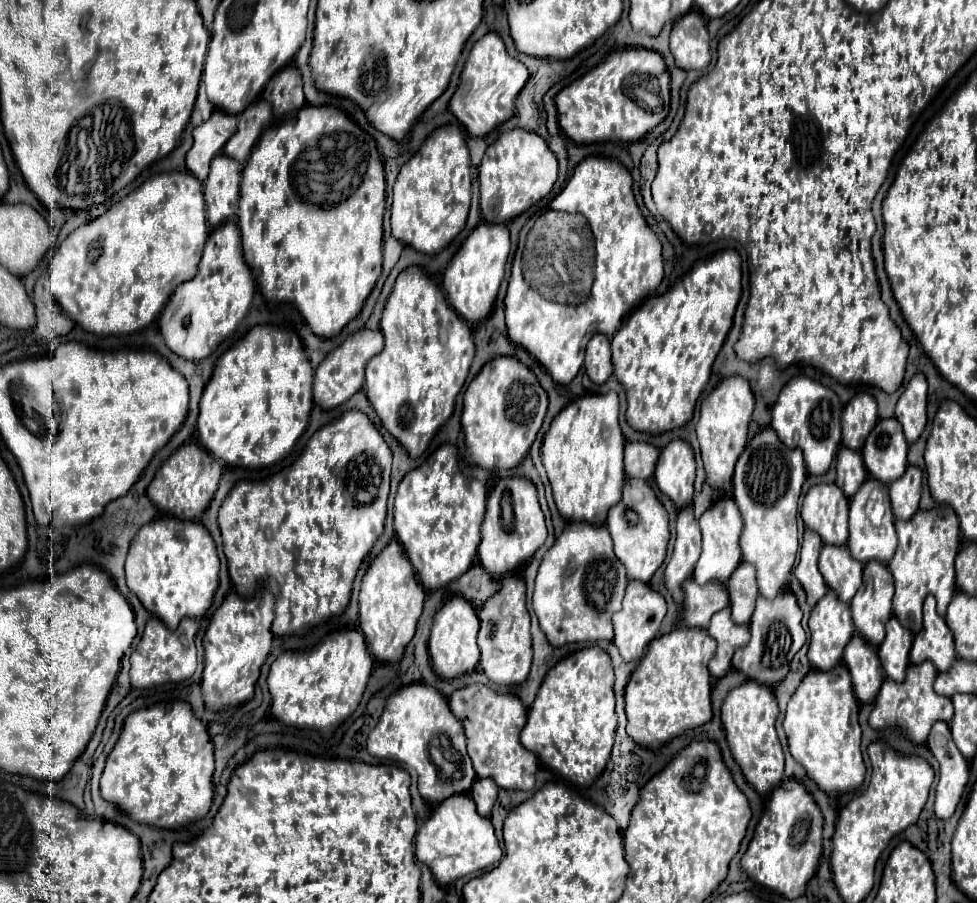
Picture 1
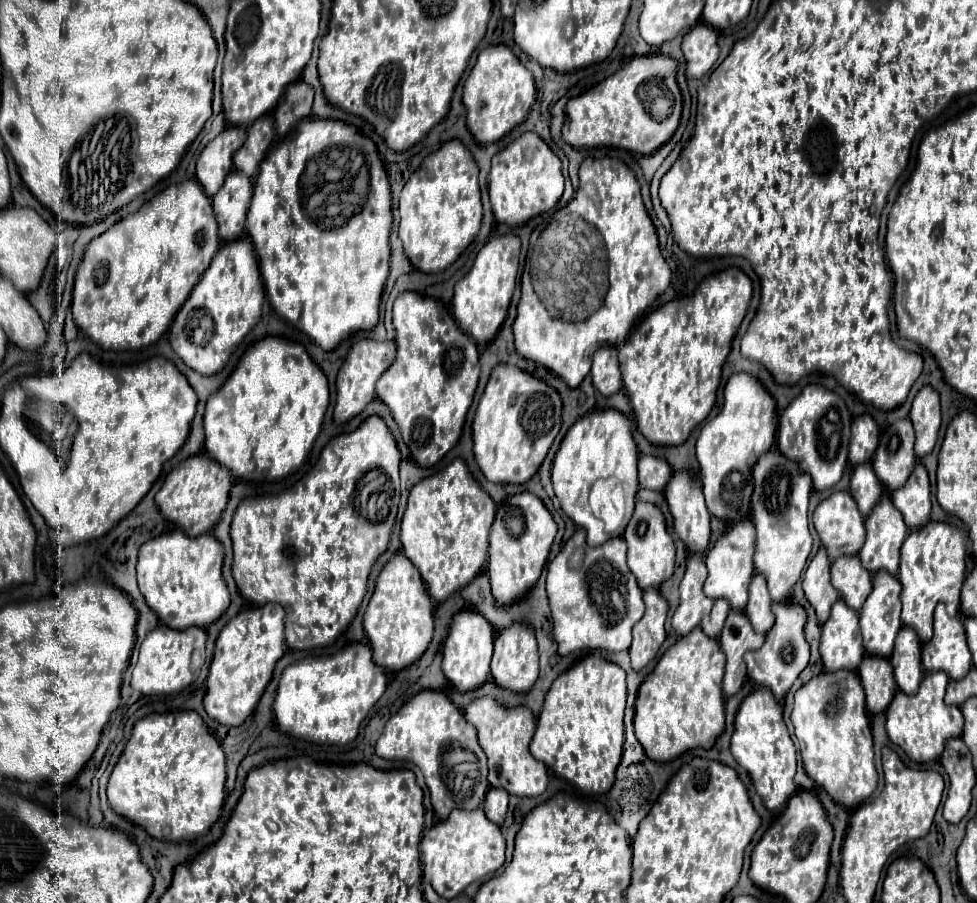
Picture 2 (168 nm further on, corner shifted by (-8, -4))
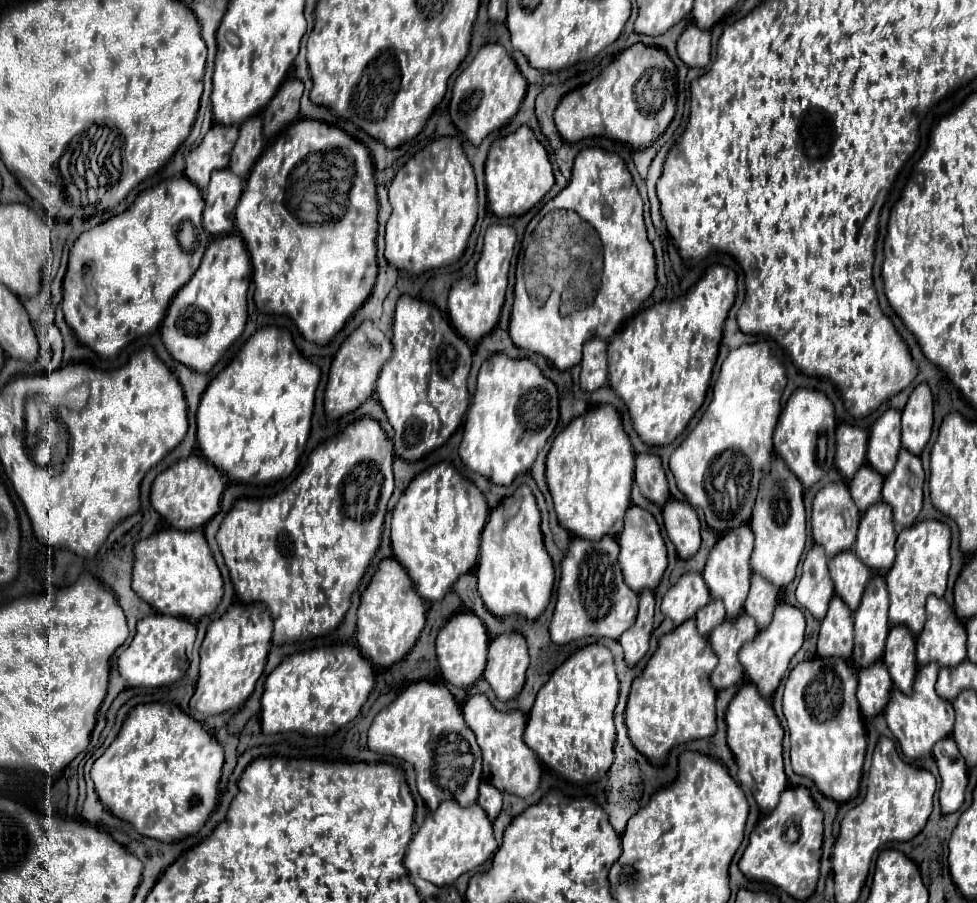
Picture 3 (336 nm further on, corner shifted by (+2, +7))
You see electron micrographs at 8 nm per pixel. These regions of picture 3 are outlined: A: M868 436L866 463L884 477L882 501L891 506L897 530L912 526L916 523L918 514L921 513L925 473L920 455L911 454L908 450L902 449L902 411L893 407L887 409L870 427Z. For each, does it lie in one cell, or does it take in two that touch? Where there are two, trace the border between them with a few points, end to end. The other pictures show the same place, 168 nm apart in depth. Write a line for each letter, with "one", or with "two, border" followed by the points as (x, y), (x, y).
A: two, border (902, 449), (897, 455), (894, 466), (885, 477)

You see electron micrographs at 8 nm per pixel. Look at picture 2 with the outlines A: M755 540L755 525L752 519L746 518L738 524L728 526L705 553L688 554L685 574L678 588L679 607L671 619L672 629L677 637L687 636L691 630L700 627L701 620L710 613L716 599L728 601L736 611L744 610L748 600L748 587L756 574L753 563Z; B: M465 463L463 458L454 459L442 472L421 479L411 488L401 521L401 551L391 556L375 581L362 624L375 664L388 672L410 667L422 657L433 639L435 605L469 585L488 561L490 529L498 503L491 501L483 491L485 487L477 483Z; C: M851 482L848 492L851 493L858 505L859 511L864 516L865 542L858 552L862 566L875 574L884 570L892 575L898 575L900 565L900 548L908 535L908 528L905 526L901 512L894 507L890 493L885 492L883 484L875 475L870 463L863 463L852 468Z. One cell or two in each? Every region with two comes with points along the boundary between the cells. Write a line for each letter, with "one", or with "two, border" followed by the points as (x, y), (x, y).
A: two, border (705, 553), (704, 560), (707, 574), (702, 590), (710, 598), (714, 599)
B: two, border (401, 551), (418, 571), (428, 595), (435, 604)
C: two, border (885, 492), (869, 513), (864, 516)

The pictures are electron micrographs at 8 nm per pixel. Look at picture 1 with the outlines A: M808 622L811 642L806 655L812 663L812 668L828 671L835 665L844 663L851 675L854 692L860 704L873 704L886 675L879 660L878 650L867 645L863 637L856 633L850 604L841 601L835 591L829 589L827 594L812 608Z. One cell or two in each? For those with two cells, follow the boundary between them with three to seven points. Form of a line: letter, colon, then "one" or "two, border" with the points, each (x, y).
A: two, border (855, 631), (842, 652), (841, 660), (843, 662)

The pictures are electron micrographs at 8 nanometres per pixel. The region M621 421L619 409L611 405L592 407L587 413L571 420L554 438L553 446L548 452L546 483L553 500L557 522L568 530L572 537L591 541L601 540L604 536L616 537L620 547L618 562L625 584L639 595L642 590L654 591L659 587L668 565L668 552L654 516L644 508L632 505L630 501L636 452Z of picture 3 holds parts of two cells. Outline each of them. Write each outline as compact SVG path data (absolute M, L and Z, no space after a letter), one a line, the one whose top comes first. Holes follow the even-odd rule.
M600 405L588 409L588 412L581 416L571 420L568 425L560 431L555 440L553 440L553 446L549 450L546 462L546 483L549 486L549 492L553 500L553 506L555 508L557 522L559 526L563 526L565 530L568 530L572 537L581 538L582 540L598 541L604 538L604 536L618 537L624 527L624 516L626 510L631 507L630 501L631 489L634 485L634 473L635 473L635 460L636 452L634 451L630 437L625 433L623 428L622 419L620 417L619 409L611 405Z
M631 505L626 510L624 527L616 540L620 547L618 562L621 565L625 584L628 584L637 595L642 590L656 590L668 565L668 552L661 536L660 526L654 516L644 508Z

